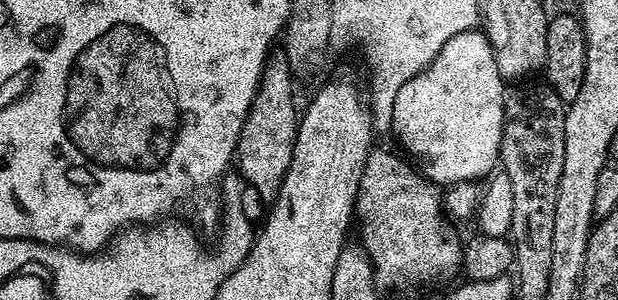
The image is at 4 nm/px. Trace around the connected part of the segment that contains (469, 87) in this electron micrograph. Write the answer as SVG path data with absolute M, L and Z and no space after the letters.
M467 29L450 37L431 63L398 89L390 122L407 154L424 162L423 174L433 183L480 181L500 163L505 94L506 80L500 75L487 34Z

